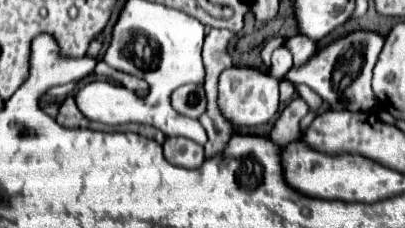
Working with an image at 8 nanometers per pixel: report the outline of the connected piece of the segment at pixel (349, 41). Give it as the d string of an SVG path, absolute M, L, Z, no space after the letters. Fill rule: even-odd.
M368 29L352 31L322 47L318 53L314 53L310 61L306 61L306 65L292 67L283 78L294 85L308 85L310 89L318 91L318 95L330 105L342 101L348 105L348 111L368 111L372 105L376 105L376 97L372 93L370 81L382 45L384 45L384 37L378 35L376 31L368 31Z

